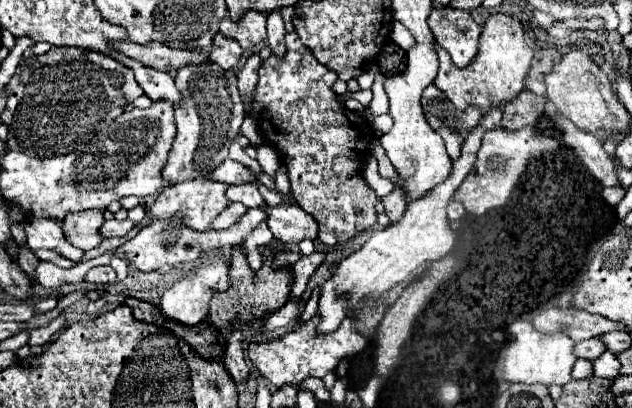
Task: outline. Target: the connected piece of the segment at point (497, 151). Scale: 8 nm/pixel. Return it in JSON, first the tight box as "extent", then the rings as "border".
{"extent":[454,126,558,216],"border":[[[532,126],[516,130],[516,132],[508,132],[504,128],[488,130],[482,136],[482,146],[478,150],[476,164],[468,172],[460,188],[454,192],[454,200],[462,202],[464,208],[474,216],[482,216],[488,210],[502,208],[512,198],[512,192],[518,186],[520,176],[526,172],[530,158],[542,156],[546,152],[556,152],[556,150],[558,150],[558,140],[542,136]]]}

